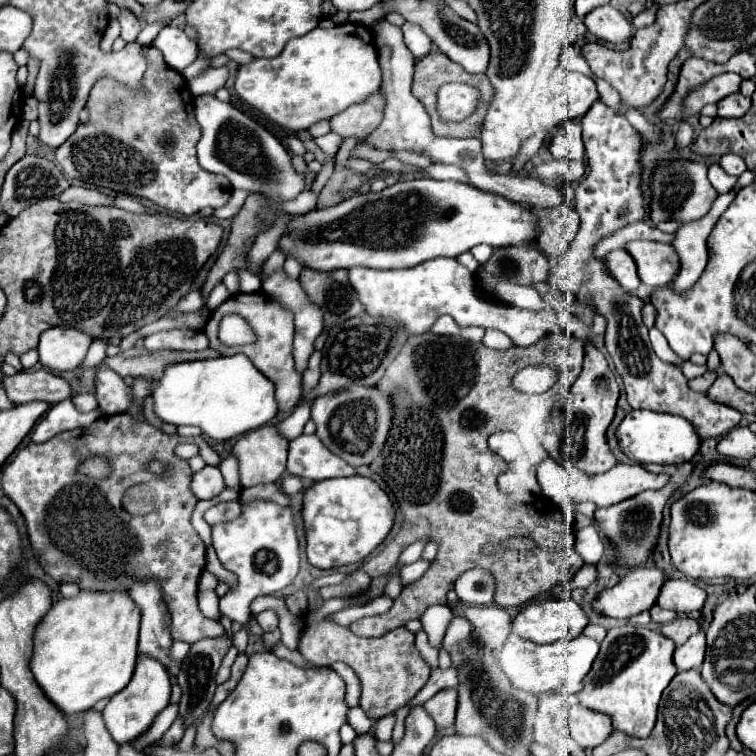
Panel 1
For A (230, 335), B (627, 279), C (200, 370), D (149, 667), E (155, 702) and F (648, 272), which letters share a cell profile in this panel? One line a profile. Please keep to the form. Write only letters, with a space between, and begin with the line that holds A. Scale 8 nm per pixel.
A
B
C
D E
F

